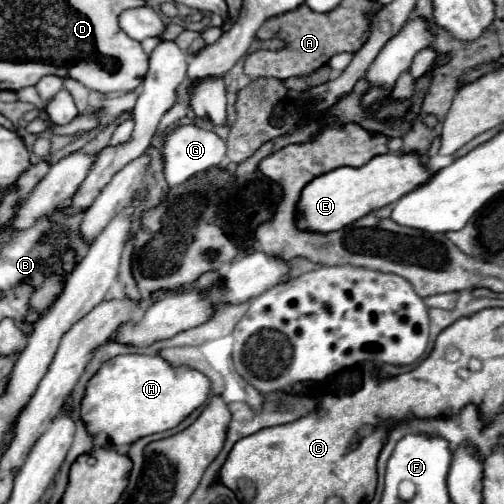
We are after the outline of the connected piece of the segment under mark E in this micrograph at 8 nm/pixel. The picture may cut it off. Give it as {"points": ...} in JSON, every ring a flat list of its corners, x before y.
{"points":[[416,152,408,154,380,154,362,168,338,168,326,176,314,178,300,196,298,224,314,228,316,232,334,232,366,216,368,212,400,200,404,194,426,184,434,172,422,162]]}

